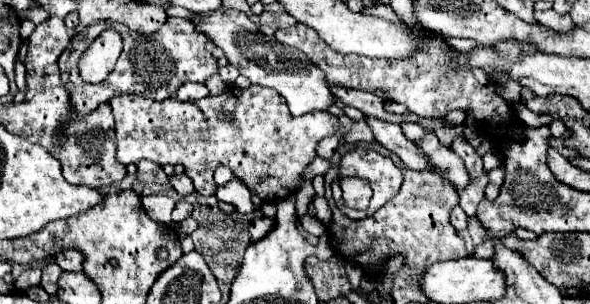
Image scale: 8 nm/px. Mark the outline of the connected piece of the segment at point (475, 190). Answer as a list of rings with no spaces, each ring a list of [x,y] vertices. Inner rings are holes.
[[[482,175],[479,178],[471,179],[468,188],[458,190],[458,194],[460,194],[460,208],[462,208],[468,216],[474,216],[478,204],[484,198],[484,189],[488,181],[488,175]]]

